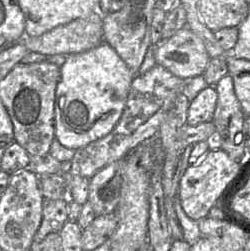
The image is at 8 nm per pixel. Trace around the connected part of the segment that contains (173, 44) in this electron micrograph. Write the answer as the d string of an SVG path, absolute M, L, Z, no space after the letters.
M187 26L154 46L156 63L182 79L203 75L211 60L202 40Z

